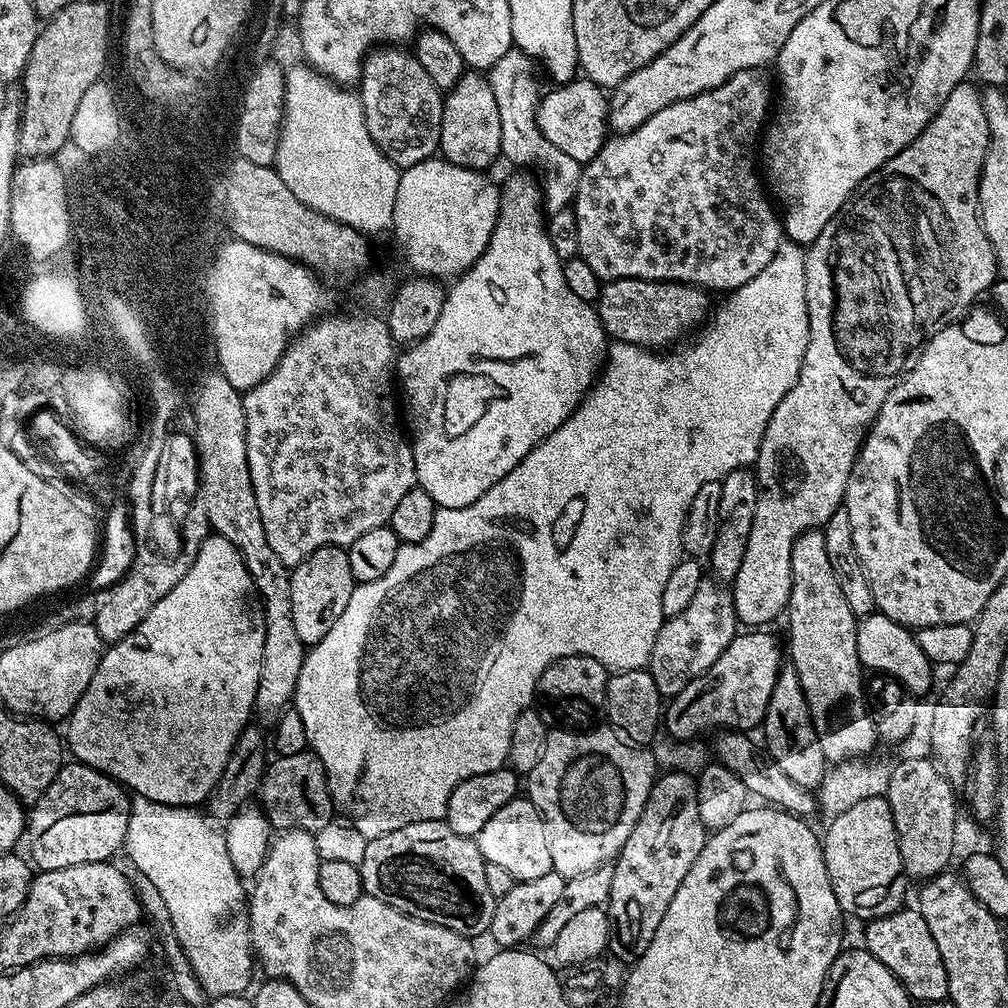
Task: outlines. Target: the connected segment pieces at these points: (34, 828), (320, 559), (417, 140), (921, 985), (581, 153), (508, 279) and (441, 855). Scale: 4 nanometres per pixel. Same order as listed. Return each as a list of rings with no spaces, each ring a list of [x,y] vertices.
[[[65,763],[58,770],[56,780],[50,782],[46,794],[27,813],[27,855],[42,872],[86,862],[111,861],[112,855],[124,847],[131,809],[132,801],[124,785],[89,764]]]
[[[335,544],[314,550],[314,554],[306,557],[297,568],[291,569],[290,610],[294,610],[294,627],[298,638],[302,638],[306,646],[322,642],[322,638],[330,634],[334,622],[342,618],[346,602],[350,602],[353,587],[348,553],[343,547]]]
[[[377,46],[371,49],[364,58],[358,81],[358,95],[366,118],[366,130],[370,130],[370,138],[374,138],[378,150],[382,150],[385,158],[401,170],[423,160],[431,160],[437,155],[444,109],[441,88],[430,82],[426,70],[422,70],[422,62],[418,62],[411,51],[403,52],[404,50],[400,46]]]
[[[901,907],[899,912],[892,912],[877,920],[869,920],[863,925],[863,947],[882,966],[890,970],[900,980],[900,985],[908,991],[913,1001],[948,999],[948,979],[946,966],[942,966],[942,954],[938,954],[938,946],[930,934],[930,926],[926,926],[926,918],[915,907]]]
[[[573,78],[553,89],[553,92],[545,91],[536,105],[538,130],[542,130],[550,146],[558,146],[558,150],[570,154],[570,158],[575,158],[580,164],[589,164],[610,136],[608,96],[605,89],[587,78]]]
[[[512,176],[502,184],[500,217],[496,219],[490,242],[483,245],[484,253],[480,257],[477,255],[469,263],[468,269],[455,277],[453,284],[456,285],[453,288],[447,289],[448,297],[442,306],[442,314],[438,314],[438,326],[434,326],[434,330],[430,330],[430,334],[426,334],[426,338],[418,343],[407,345],[396,357],[394,376],[398,381],[399,391],[400,388],[404,391],[409,406],[416,411],[416,436],[428,447],[416,446],[412,449],[416,483],[419,488],[426,490],[426,494],[430,494],[437,508],[470,506],[475,500],[482,498],[482,494],[486,494],[486,490],[490,490],[494,482],[506,478],[506,474],[510,474],[510,470],[514,470],[514,466],[518,466],[518,462],[522,462],[522,458],[526,458],[526,454],[530,454],[534,446],[554,434],[554,430],[558,430],[558,426],[562,426],[562,422],[572,416],[572,411],[584,401],[588,389],[596,383],[606,360],[606,333],[600,316],[593,305],[582,302],[582,298],[577,298],[570,286],[566,286],[564,265],[554,254],[554,246],[550,246],[539,183],[529,176]]]
[[[447,819],[414,822],[410,826],[390,830],[390,834],[382,834],[367,841],[363,846],[364,853],[358,857],[362,886],[369,897],[372,895],[376,899],[373,901],[389,908],[396,908],[402,914],[413,916],[422,922],[454,930],[469,938],[477,938],[476,936],[488,932],[497,900],[494,894],[490,894],[490,886],[486,882],[486,862],[478,850],[475,839],[454,834]]]

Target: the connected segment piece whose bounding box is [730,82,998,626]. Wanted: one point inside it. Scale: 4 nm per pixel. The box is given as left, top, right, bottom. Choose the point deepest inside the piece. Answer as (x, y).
(906, 255)

